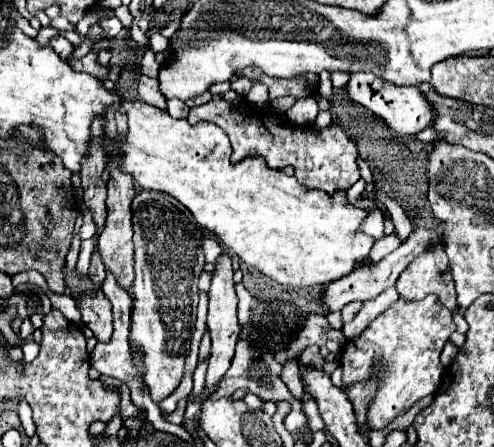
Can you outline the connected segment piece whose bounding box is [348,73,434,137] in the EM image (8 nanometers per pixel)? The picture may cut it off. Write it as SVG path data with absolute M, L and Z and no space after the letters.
M354 73L348 83L348 95L356 103L364 105L366 109L370 109L378 117L382 117L388 123L388 127L392 127L394 131L398 131L404 137L414 137L416 133L432 127L432 123L434 123L434 107L432 107L432 103L428 103L428 99L420 91L420 87L386 83L384 79L378 79L374 73Z

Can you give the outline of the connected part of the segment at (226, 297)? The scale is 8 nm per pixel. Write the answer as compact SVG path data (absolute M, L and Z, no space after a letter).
M222 253L218 263L216 263L216 273L212 277L212 287L210 287L210 305L208 305L208 329L212 335L212 353L208 359L208 375L206 375L206 389L214 389L220 379L224 377L224 373L230 367L230 361L234 357L234 347L240 335L240 323L236 317L236 305L238 305L238 297L234 291L234 281L232 281L232 261L228 257L228 253Z

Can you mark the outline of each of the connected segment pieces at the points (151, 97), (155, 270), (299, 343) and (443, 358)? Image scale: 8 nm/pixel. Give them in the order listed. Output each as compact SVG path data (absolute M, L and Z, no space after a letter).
M142 75L138 81L138 95L144 103L158 107L158 109L166 109L166 97L160 93L156 79Z
M140 191L132 201L136 305L130 325L130 343L144 349L144 381L154 403L172 395L180 385L196 325L198 277L206 261L202 251L204 233L192 219L192 213L166 193Z
M308 315L302 317L302 331L298 331L296 339L290 343L286 349L288 357L300 355L308 345L318 345L318 347L328 347L330 353L340 353L342 345L346 343L344 333L336 331L328 325L326 317L322 315Z
M448 341L440 355L440 361L445 368L449 367L450 364L454 361L456 355L459 352L459 348L453 345L450 341Z

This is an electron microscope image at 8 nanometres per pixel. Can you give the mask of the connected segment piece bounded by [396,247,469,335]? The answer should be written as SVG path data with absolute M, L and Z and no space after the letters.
M430 247L430 251L424 251L422 255L418 255L418 259L414 259L414 263L410 263L410 267L406 267L406 271L402 271L402 275L398 277L396 289L398 289L400 297L408 299L408 301L420 301L426 295L435 294L441 303L452 311L457 332L466 335L469 325L463 315L459 313L455 285L452 281L452 275L450 275L450 267L448 267L444 247Z

